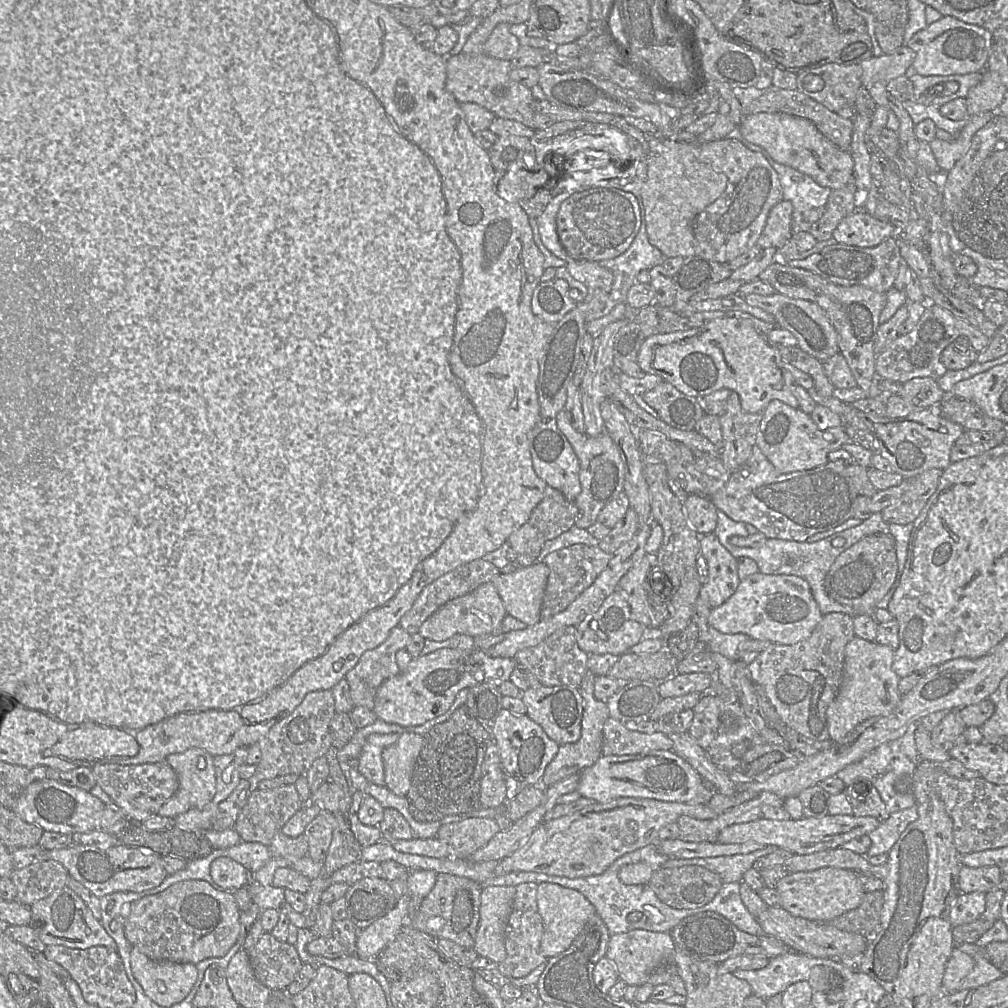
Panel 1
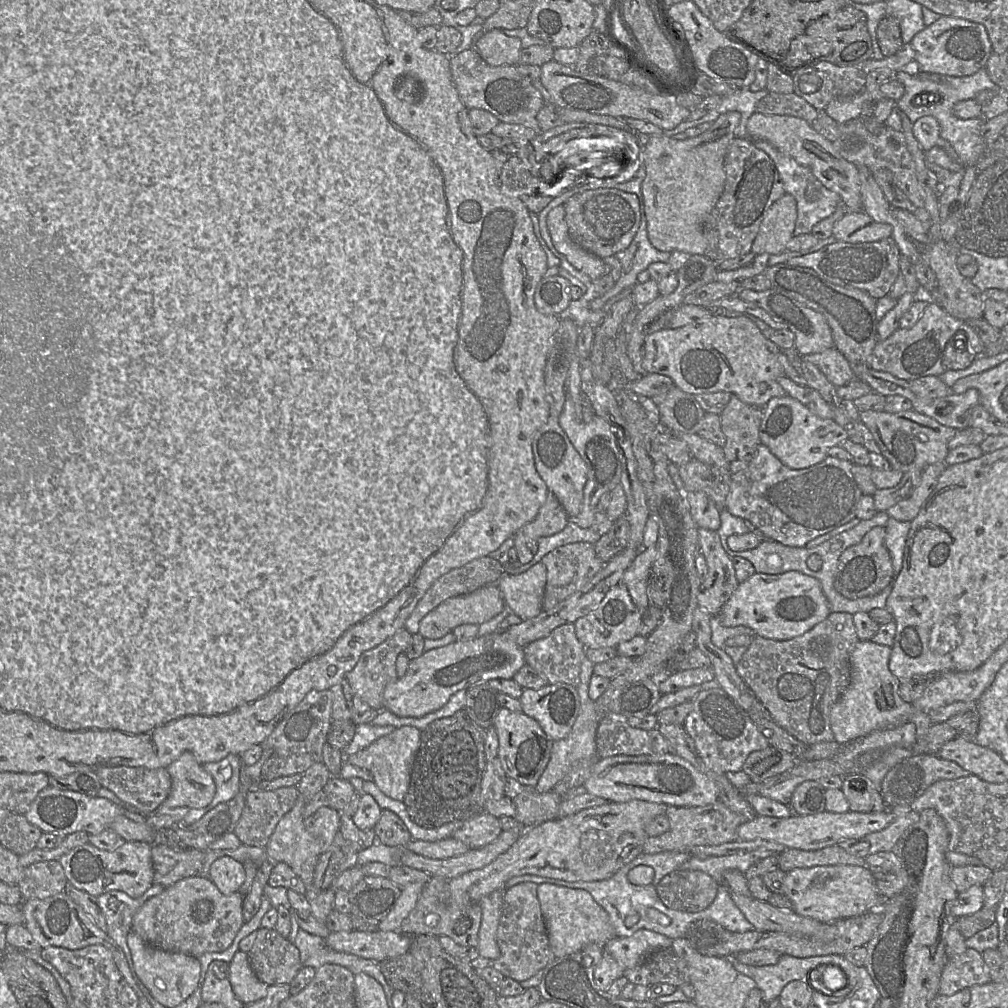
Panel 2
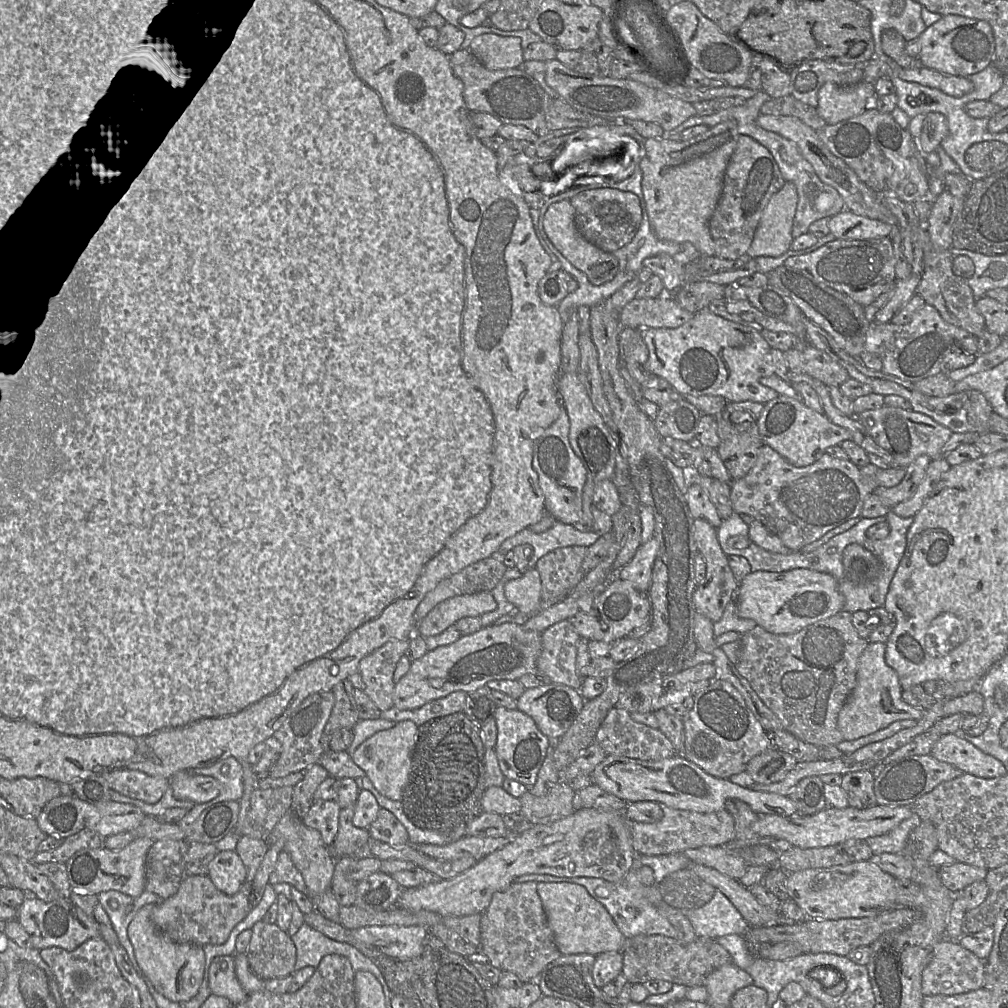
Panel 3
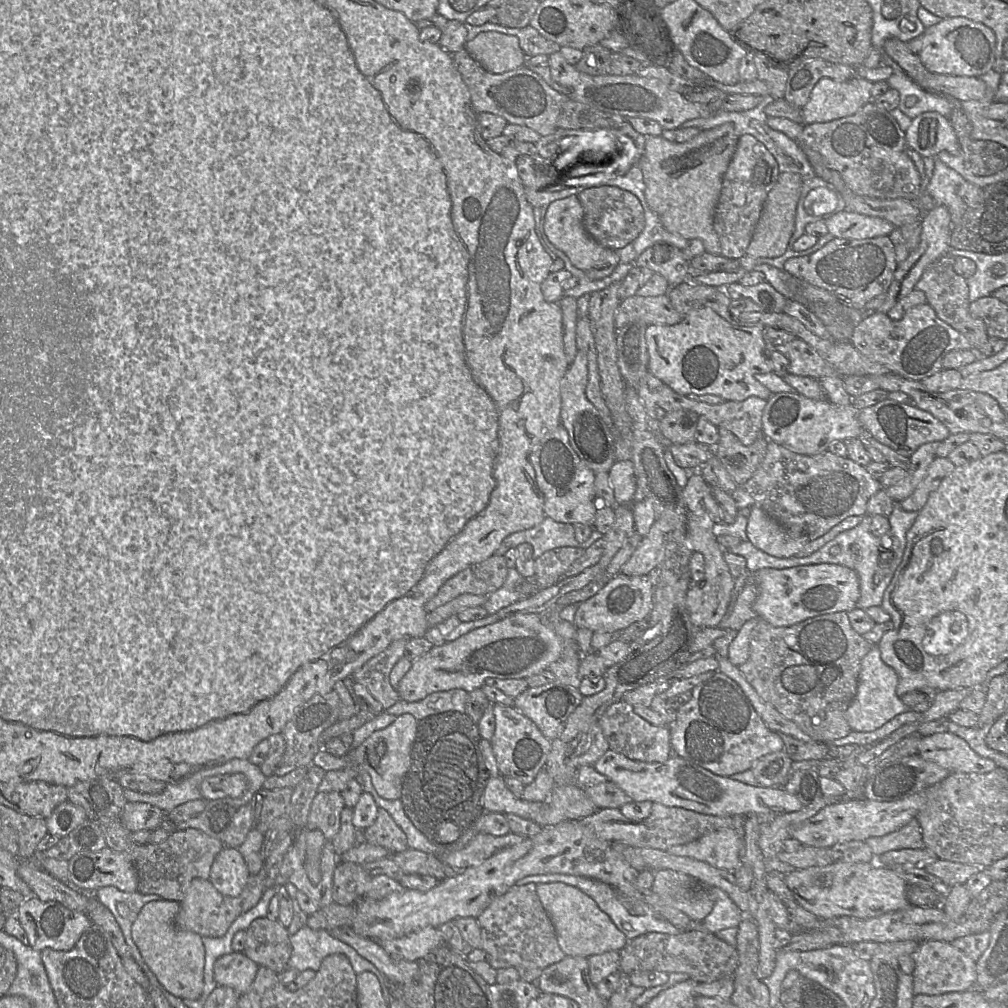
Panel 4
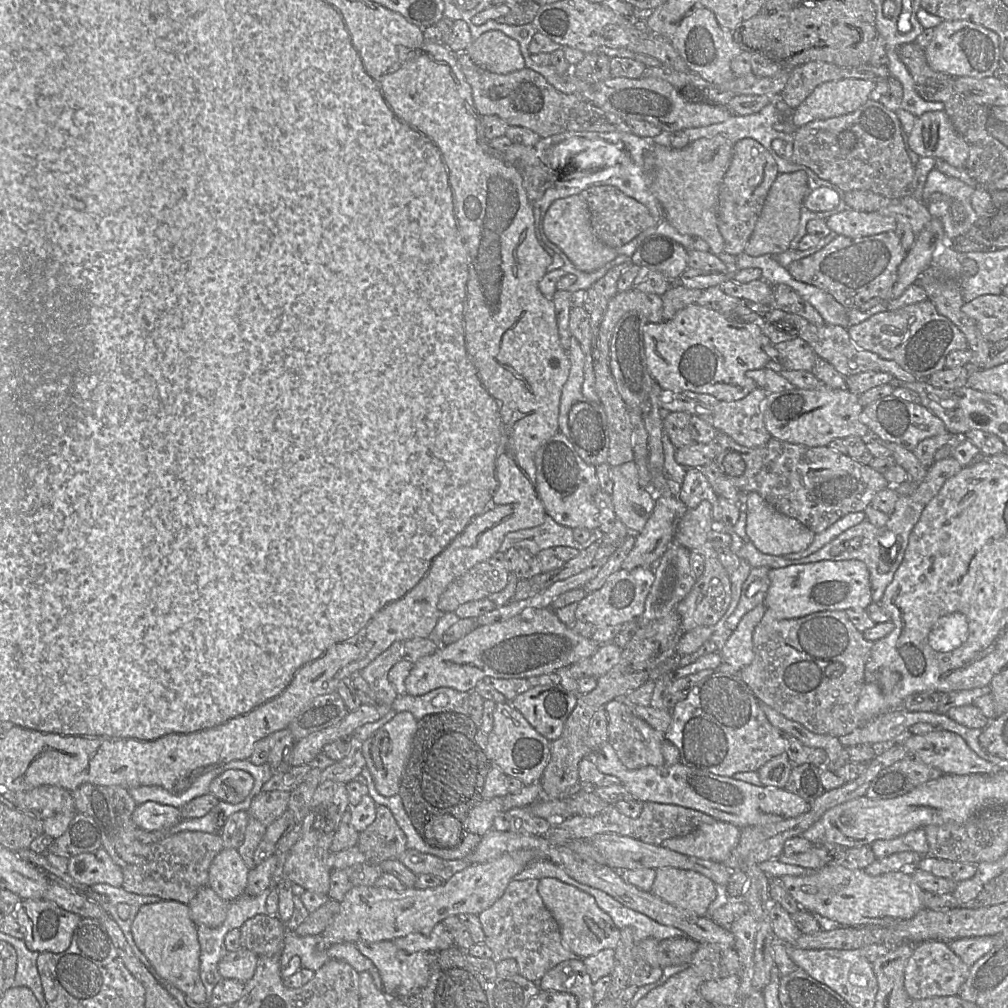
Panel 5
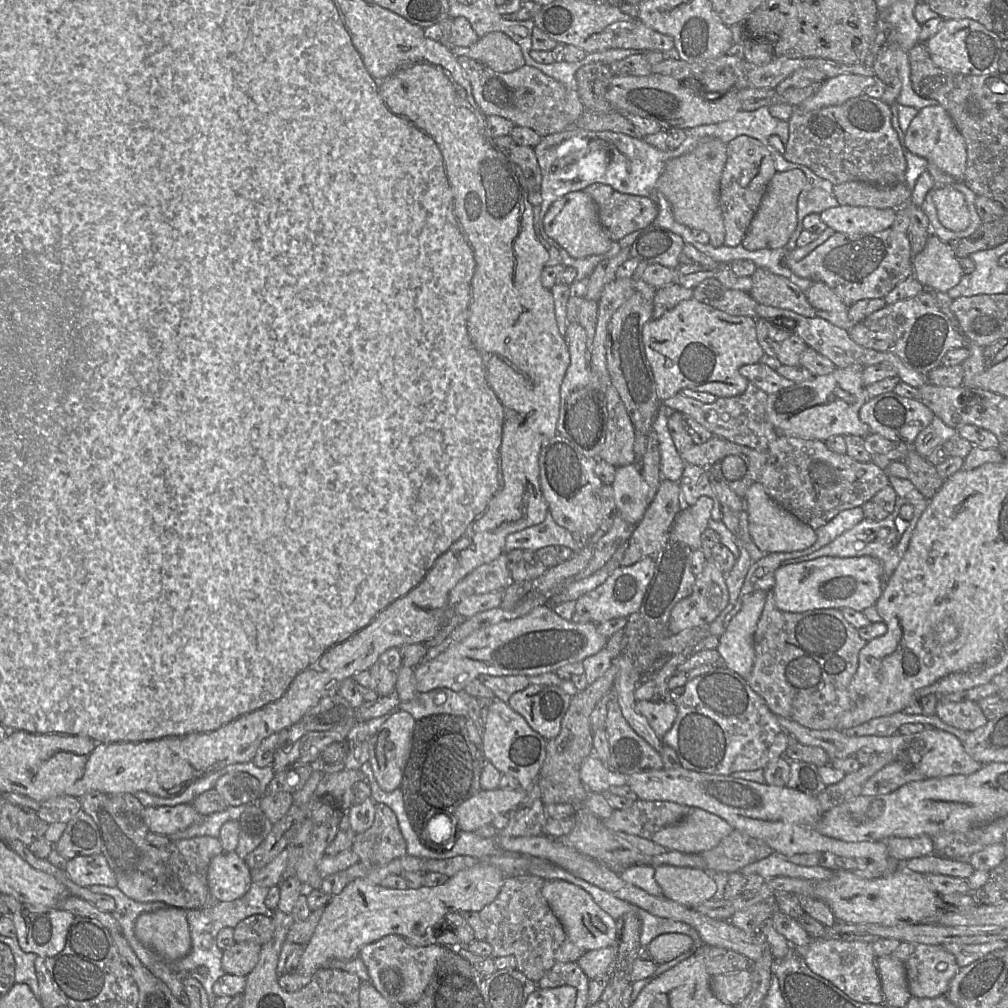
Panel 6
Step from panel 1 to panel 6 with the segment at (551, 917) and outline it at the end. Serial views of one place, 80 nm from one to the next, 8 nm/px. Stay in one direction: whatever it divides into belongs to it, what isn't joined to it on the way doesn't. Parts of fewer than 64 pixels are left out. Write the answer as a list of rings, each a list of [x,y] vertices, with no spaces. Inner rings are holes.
[[[548,880],[541,893],[574,945],[585,952],[613,945],[616,937],[615,920],[604,912],[585,890],[566,881]]]

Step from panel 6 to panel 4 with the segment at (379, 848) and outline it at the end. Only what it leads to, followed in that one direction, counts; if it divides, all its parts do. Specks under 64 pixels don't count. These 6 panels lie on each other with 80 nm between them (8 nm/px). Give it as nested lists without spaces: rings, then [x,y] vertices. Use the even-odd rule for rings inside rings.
[[[378,807],[375,822],[364,830],[365,842],[386,848],[391,855],[408,849],[407,836],[392,816]]]

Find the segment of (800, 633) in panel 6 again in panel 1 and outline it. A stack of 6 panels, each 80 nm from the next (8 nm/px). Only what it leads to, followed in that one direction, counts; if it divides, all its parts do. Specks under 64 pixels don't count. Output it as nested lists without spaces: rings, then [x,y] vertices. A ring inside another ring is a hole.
[[[841,612],[828,613],[823,615],[808,638],[792,645],[770,643],[747,666],[753,683],[764,690],[787,727],[812,740],[830,739],[826,710],[839,691],[845,647],[854,637],[852,616]]]

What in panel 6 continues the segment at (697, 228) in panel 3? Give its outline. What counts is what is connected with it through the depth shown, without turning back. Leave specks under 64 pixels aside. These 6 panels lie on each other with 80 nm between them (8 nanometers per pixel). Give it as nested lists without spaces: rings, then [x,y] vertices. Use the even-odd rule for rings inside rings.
[[[706,136],[700,139],[692,151],[670,159],[656,182],[658,190],[671,205],[674,219],[690,229],[706,232],[709,235],[709,243],[714,247],[720,247],[725,242],[725,228],[720,207],[720,183],[726,161],[727,144],[717,137]]]

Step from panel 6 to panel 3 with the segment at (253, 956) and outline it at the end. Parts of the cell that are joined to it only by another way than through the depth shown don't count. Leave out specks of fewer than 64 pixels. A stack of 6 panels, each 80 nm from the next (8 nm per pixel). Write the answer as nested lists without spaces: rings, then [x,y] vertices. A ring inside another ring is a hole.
[[[234,955],[217,956],[212,960],[209,968],[209,988],[212,994],[226,997],[234,1005],[246,1000],[248,994],[235,973]]]

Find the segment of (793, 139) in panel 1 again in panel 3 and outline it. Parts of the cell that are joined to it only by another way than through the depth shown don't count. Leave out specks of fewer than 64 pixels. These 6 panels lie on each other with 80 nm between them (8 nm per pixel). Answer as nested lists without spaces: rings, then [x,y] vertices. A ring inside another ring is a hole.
[[[761,113],[757,118],[757,125],[792,141],[802,156],[812,165],[818,178],[839,193],[845,203],[845,209],[856,215],[879,220],[881,200],[878,199],[877,194],[864,184],[845,162],[831,153],[827,146],[818,138],[814,129],[793,116],[773,116]]]

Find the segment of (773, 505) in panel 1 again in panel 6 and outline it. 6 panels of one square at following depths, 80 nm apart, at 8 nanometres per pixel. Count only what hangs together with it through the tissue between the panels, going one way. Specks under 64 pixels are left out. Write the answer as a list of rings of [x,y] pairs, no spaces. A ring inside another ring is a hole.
[[[778,436],[767,449],[767,461],[758,482],[763,485],[771,499],[816,530],[841,511],[861,507],[871,501],[877,492],[889,485],[889,478],[887,473],[872,461],[859,462],[846,453],[832,452],[823,441]]]

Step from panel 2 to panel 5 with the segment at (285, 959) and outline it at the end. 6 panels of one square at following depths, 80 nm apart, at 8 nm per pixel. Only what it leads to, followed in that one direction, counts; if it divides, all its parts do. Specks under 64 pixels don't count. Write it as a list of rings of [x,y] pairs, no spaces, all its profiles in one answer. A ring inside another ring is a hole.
[[[258,914],[240,928],[241,948],[260,956],[281,956],[285,947],[286,923],[278,916]]]

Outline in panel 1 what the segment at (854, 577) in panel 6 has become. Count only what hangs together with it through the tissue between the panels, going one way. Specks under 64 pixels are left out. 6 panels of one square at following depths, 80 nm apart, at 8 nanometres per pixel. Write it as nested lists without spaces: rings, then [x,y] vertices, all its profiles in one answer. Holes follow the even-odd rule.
[[[757,572],[740,581],[734,594],[722,605],[711,609],[708,625],[725,634],[743,633],[752,639],[792,645],[808,638],[822,617],[805,579],[795,575],[768,575]]]

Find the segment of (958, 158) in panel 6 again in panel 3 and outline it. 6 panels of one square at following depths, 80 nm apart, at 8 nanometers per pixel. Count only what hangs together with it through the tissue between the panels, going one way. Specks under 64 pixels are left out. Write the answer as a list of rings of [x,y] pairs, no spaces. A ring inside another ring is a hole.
[[[940,113],[918,115],[910,120],[908,132],[922,154],[936,151],[948,134],[947,119]]]

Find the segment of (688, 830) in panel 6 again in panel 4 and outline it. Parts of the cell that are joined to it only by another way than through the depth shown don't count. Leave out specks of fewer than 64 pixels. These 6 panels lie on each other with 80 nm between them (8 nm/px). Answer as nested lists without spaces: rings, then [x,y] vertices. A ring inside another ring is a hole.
[[[723,828],[687,844],[671,846],[667,851],[734,872],[741,865],[740,848],[741,840],[734,828]]]

